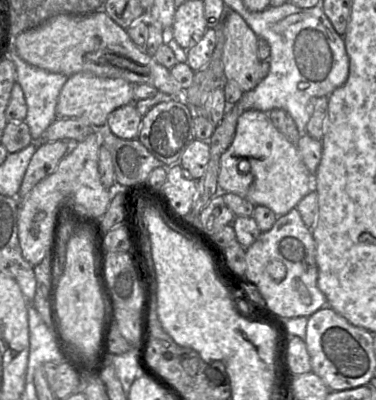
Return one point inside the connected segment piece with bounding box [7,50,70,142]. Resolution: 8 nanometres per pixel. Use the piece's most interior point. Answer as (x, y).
(41, 88)

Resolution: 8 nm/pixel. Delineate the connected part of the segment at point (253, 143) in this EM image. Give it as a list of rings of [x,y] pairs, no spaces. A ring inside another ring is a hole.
[[[246,110],[237,120],[231,144],[221,155],[217,182],[221,193],[233,193],[255,206],[266,206],[279,217],[297,208],[298,203],[313,190],[313,173],[303,163],[296,145],[273,125],[268,113]]]

